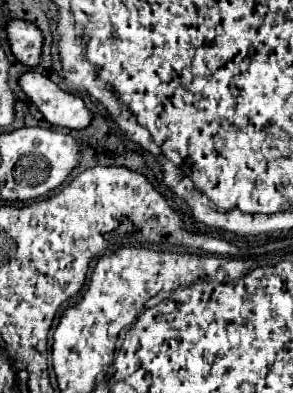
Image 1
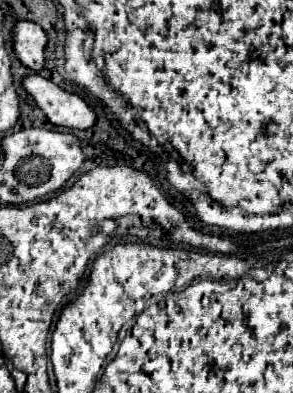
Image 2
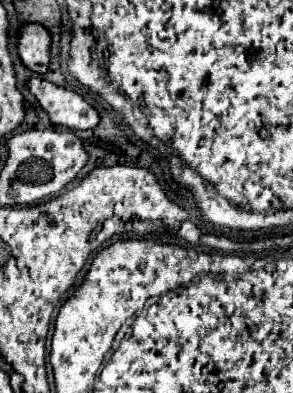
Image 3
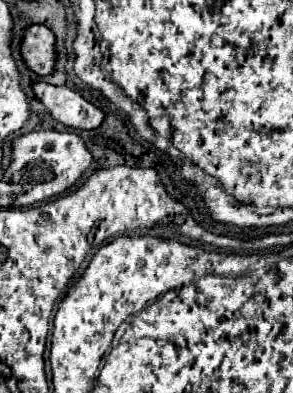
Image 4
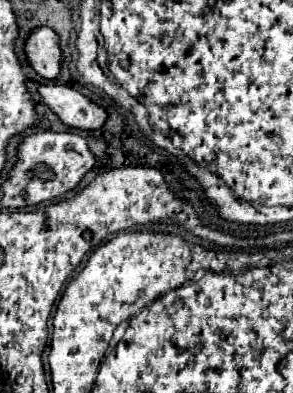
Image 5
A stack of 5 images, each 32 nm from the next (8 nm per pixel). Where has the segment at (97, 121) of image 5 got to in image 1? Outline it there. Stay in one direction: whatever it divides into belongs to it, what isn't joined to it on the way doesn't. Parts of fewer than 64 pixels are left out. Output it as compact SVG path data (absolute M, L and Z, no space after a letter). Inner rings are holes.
M26 72L20 76L20 86L50 124L64 128L90 126L92 112L86 108L84 100L64 92L46 76L38 72Z

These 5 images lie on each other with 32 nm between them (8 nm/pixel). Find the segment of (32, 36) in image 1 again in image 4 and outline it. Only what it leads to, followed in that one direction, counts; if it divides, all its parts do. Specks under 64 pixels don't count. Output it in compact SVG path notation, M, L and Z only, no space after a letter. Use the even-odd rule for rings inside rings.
M30 26L22 42L22 56L38 76L54 74L56 36L46 26Z

